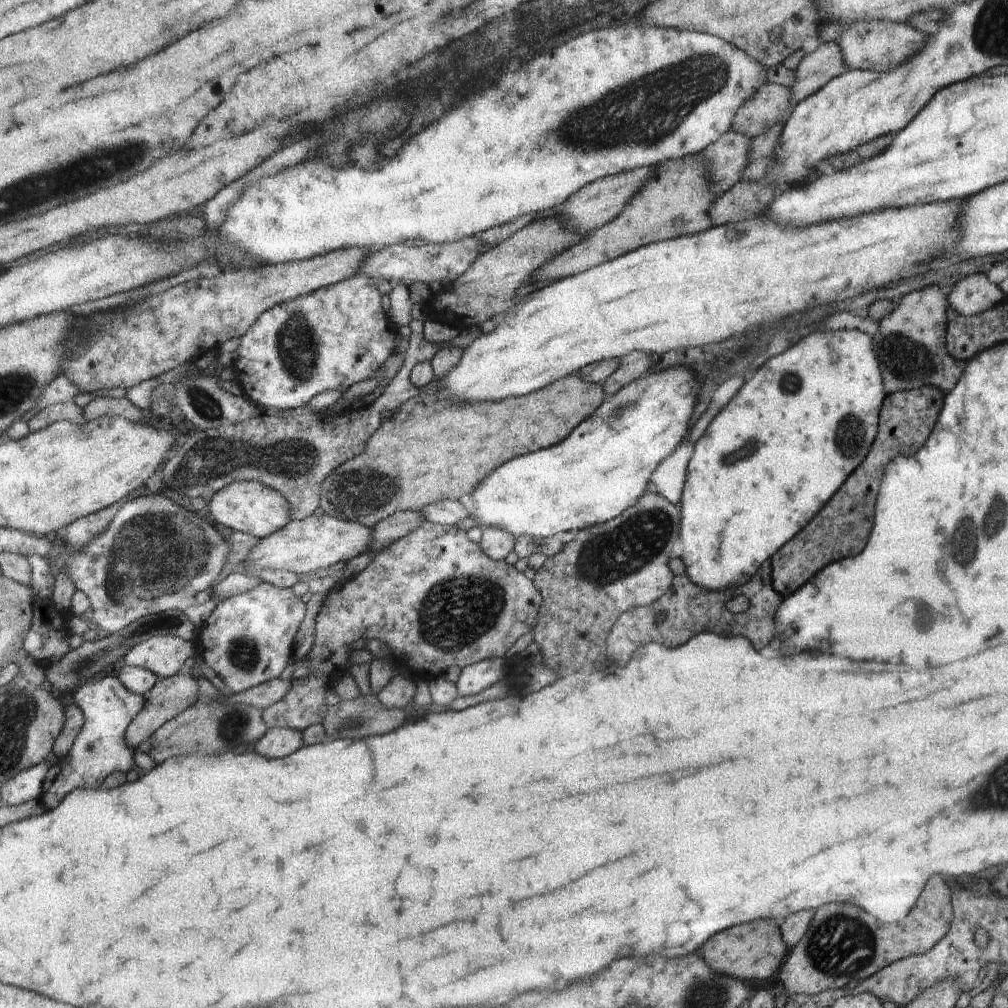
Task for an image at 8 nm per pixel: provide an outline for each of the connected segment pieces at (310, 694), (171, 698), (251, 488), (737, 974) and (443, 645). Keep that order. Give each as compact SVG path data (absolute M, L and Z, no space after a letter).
M309 654L305 657L303 666L309 668L309 675L292 679L290 692L276 704L263 709L268 728L286 727L303 731L324 720L328 707L324 694L328 688L320 687L316 679L316 658L309 658Z
M191 670L182 671L178 676L172 678L161 678L154 690L147 695L146 708L137 716L137 720L130 725L126 740L132 748L139 749L142 742L152 739L154 734L158 732L167 722L173 720L180 714L184 713L191 706L194 706L201 697L200 684Z
M240 481L227 486L214 496L210 502L211 517L224 530L240 530L256 536L269 537L284 529L292 520L292 507L289 499L280 494L273 487L266 486L258 481Z
M772 919L756 920L724 929L713 934L701 948L700 954L716 974L726 974L745 982L768 978L786 958L786 943L782 938L780 922Z
M426 521L404 538L379 550L362 572L355 574L338 590L332 589L324 602L315 630L326 626L326 622L330 626L330 620L352 626L352 632L360 626L358 632L364 634L363 638L368 641L374 638L388 644L392 654L406 654L404 660L410 668L438 677L452 666L464 669L494 656L504 656L518 636L530 634L538 624L544 598L524 573L505 560L490 558L461 528Z

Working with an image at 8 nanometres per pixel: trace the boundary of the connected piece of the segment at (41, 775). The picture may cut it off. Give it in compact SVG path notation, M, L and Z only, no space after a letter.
M49 760L41 765L34 766L30 770L24 770L16 778L10 779L2 786L4 804L8 806L20 806L30 800L40 799L43 794L48 772L53 767Z

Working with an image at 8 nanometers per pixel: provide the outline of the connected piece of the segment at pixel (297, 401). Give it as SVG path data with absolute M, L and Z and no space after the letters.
M358 274L356 277L350 277L345 281L339 282L337 285L326 286L326 288L315 290L313 293L293 298L292 301L277 304L272 309L266 310L264 314L261 314L256 324L249 329L249 332L241 336L242 344L238 349L239 359L236 360L234 366L239 374L243 394L250 398L250 400L253 400L257 405L259 404L263 407L264 410L266 408L275 408L277 410L287 411L307 405L317 394L328 392L328 390L338 390L338 392L344 393L350 386L354 385L357 387L360 382L376 376L376 368L390 356L390 352L394 348L394 332L396 332L394 325L392 322L386 320L384 308L380 306L380 294L378 294L374 282L370 280L370 276L366 276L366 274Z

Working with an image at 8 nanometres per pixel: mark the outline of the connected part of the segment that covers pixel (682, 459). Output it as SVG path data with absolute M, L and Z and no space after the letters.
M686 442L686 446L682 446L682 450L674 454L674 458L666 458L666 462L662 462L653 472L651 480L654 482L650 482L650 493L656 492L672 504L678 504L693 450L692 442Z

